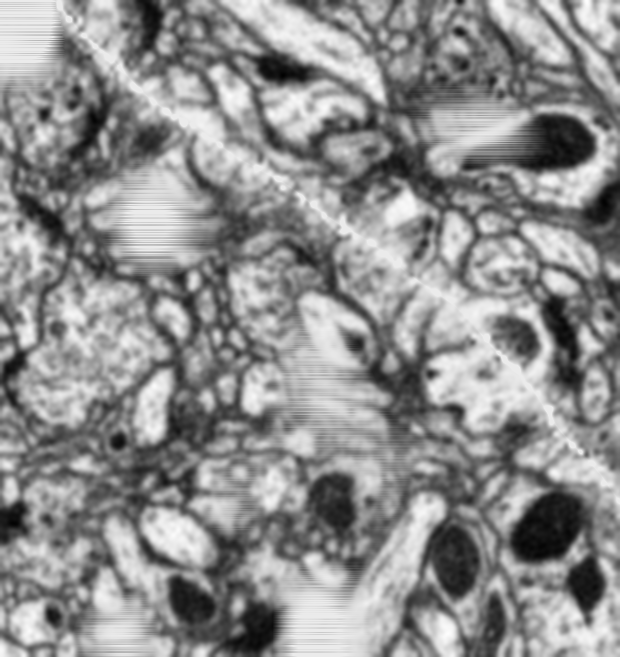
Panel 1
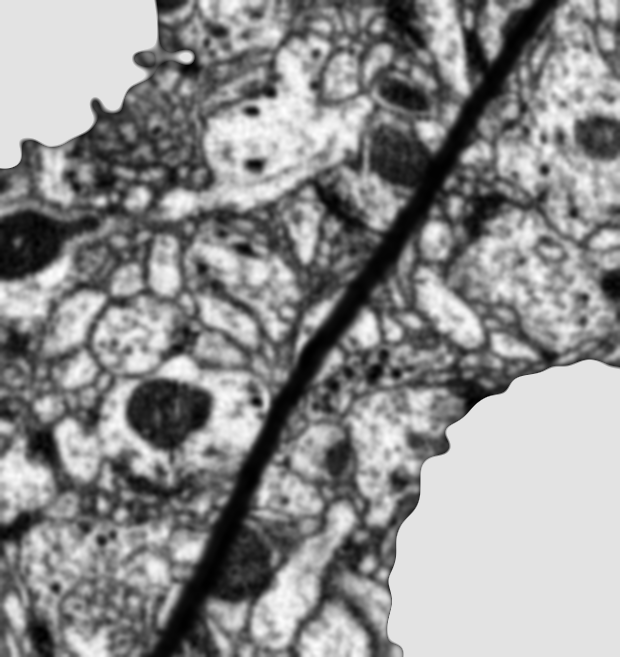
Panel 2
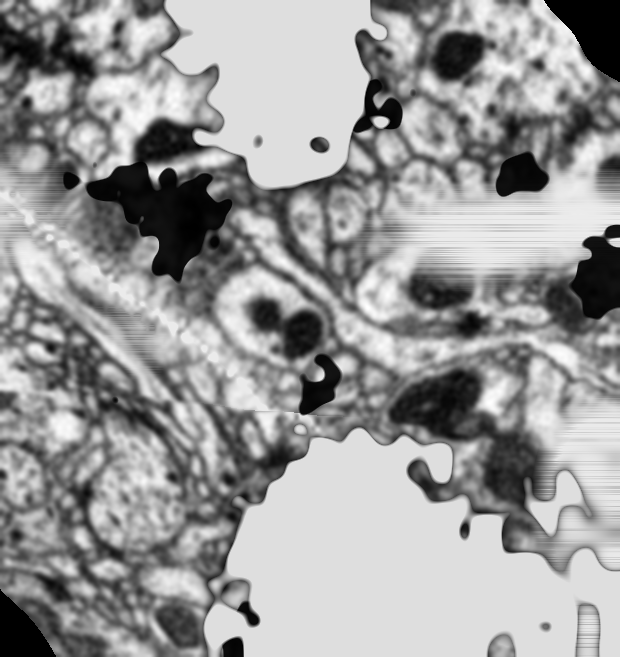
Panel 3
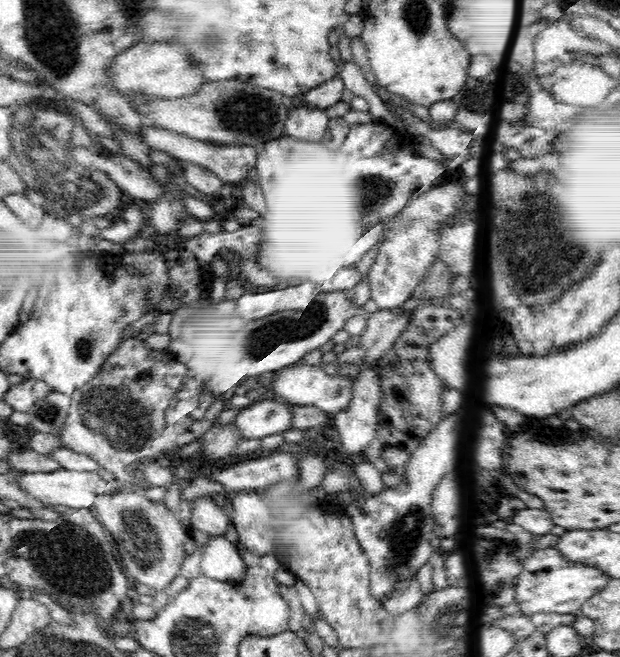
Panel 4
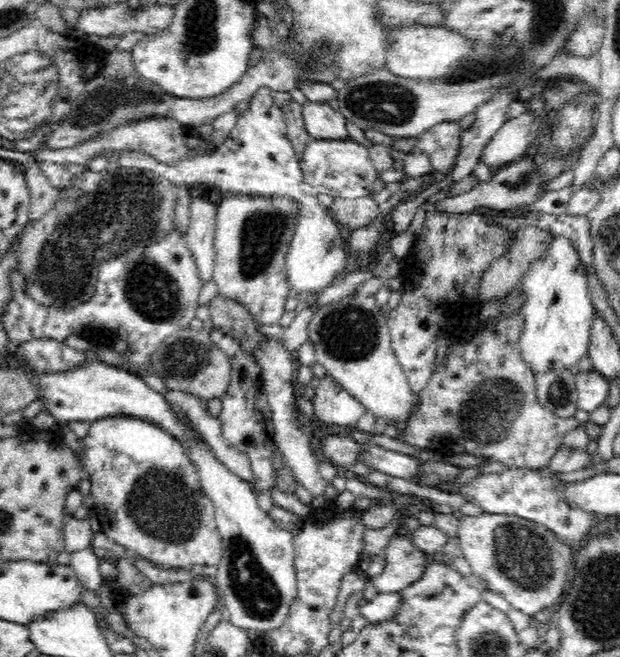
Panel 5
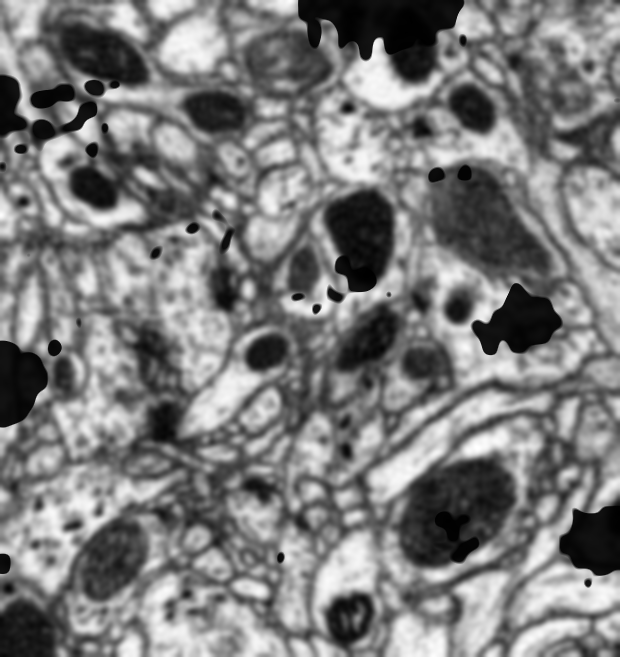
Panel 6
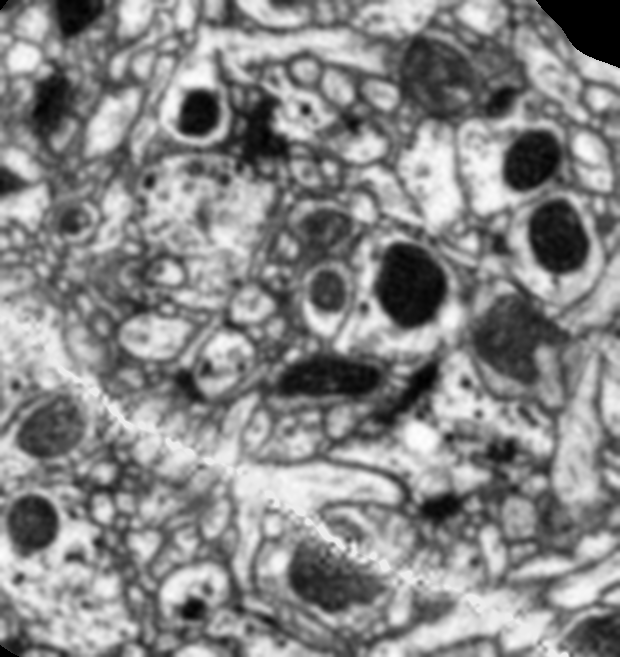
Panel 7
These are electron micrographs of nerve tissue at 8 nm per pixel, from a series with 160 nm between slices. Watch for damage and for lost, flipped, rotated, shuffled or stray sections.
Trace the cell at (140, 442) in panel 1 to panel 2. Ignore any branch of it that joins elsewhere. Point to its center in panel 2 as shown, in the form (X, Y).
(453, 318)

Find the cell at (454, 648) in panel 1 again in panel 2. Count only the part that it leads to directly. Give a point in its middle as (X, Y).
(295, 592)

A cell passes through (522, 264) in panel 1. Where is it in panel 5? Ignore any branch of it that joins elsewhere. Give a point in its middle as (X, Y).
(341, 168)

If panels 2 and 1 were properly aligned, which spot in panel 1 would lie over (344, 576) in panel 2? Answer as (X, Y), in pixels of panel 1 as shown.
(365, 598)

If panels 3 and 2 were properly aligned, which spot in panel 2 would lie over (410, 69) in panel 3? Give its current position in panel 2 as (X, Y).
(54, 227)

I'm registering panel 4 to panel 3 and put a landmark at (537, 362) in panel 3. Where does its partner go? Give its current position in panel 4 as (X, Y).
(504, 143)

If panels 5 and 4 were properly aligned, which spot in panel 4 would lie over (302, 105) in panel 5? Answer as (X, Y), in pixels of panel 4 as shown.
(317, 119)

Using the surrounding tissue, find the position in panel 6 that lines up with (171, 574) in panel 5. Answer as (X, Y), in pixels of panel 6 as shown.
(444, 582)

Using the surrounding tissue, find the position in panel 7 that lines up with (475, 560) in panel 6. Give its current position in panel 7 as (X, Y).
(330, 620)

